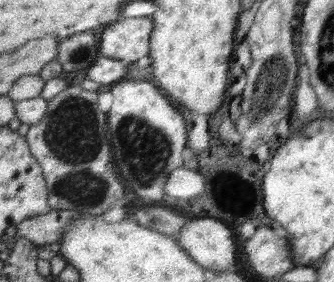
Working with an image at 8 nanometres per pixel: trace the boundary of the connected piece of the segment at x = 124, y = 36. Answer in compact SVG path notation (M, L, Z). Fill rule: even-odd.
M132 17L115 20L100 28L100 55L133 63L150 53L151 17Z

